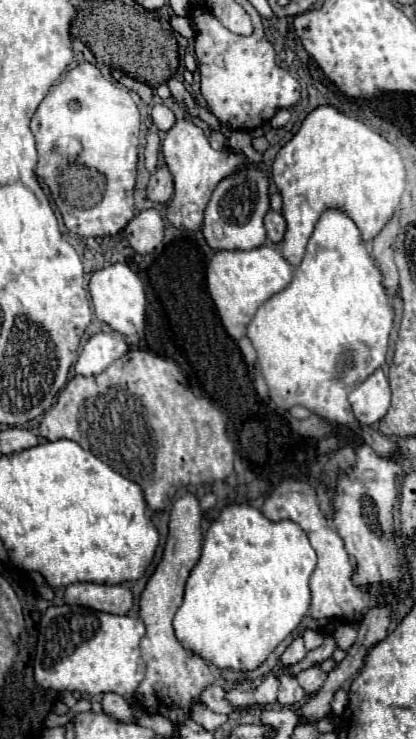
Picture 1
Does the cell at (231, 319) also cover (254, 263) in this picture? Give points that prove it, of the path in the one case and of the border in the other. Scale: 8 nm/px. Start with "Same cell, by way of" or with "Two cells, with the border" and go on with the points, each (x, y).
Same cell, by way of (246, 287)

